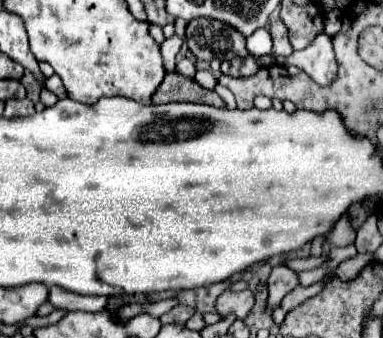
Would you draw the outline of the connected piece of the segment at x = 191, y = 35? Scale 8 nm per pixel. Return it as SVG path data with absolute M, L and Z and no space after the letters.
M197 18L187 24L185 40L189 50L199 60L225 60L233 56L251 56L245 48L245 36L237 34L225 22L217 22L211 18Z

